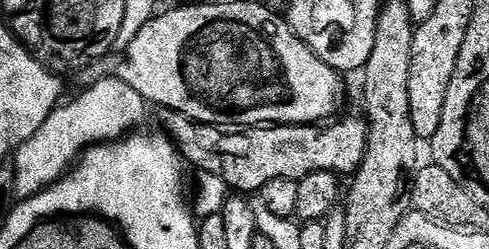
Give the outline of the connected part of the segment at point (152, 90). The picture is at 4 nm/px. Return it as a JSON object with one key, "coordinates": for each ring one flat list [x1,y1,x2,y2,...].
{"coordinates":[[146,22,146,26,138,30,135,38,127,41,125,48,128,49,125,50,115,72,118,79,126,82,126,86,138,90,138,94,149,105,156,104,155,106,160,108,169,108,172,112,188,116,188,92,180,78,179,55,178,52,170,52,170,44,164,42,162,22]]}

